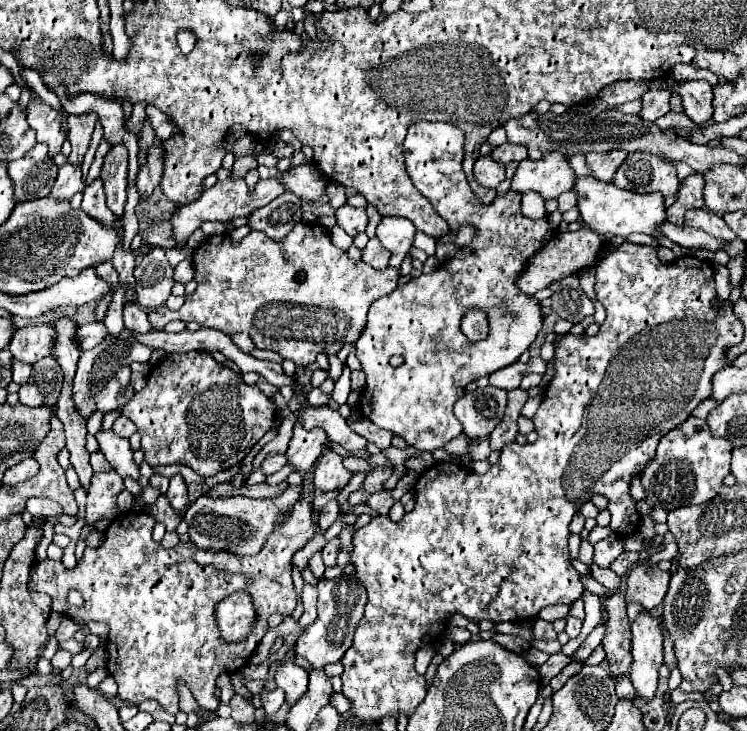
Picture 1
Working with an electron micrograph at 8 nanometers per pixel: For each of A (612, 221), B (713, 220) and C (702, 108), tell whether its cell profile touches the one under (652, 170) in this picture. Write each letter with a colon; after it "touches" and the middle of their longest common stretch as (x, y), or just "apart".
A: touches (635, 191)
B: apart
C: apart

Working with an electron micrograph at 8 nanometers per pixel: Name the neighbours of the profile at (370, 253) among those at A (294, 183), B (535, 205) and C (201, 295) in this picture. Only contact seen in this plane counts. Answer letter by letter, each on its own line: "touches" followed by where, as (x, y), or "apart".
A: apart
B: apart
C: touches (372, 266)

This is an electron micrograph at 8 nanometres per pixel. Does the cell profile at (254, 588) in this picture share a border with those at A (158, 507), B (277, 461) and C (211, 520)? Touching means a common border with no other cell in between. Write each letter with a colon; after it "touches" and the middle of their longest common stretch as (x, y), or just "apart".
A: touches (150, 515)
B: apart
C: touches (245, 555)

